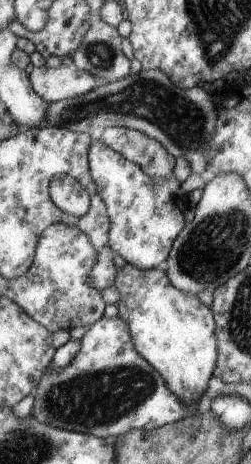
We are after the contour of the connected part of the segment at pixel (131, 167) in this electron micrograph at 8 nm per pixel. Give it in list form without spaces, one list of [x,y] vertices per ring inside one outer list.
[[[100,138],[93,139],[88,161],[96,189],[107,203],[108,216],[111,218],[108,244],[114,253],[140,270],[163,267],[176,237],[187,227],[184,217],[189,210],[189,197],[181,181],[174,175],[170,178],[154,178]]]

